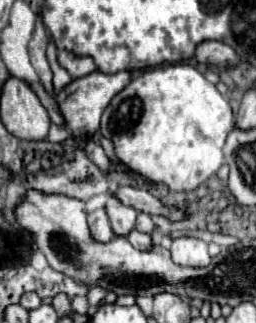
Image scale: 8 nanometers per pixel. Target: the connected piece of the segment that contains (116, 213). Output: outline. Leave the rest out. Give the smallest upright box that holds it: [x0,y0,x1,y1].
[105,194,137,236]

